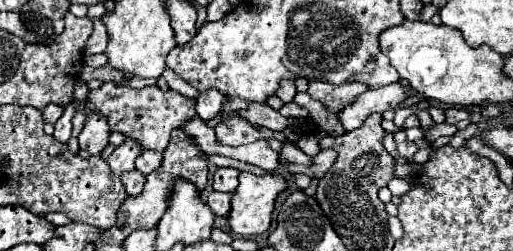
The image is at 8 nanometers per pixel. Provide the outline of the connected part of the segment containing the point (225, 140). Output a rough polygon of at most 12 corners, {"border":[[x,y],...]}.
{"border":[[241,117],[217,125],[217,139],[231,147],[269,137],[285,141],[283,133],[253,127]]}

